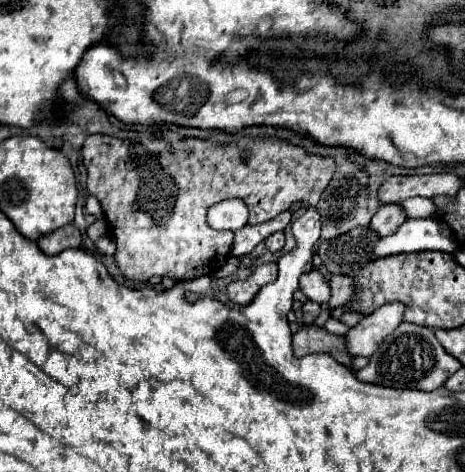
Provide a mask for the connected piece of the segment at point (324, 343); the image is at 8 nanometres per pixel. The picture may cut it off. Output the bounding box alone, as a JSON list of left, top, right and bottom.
[292,325,352,365]

